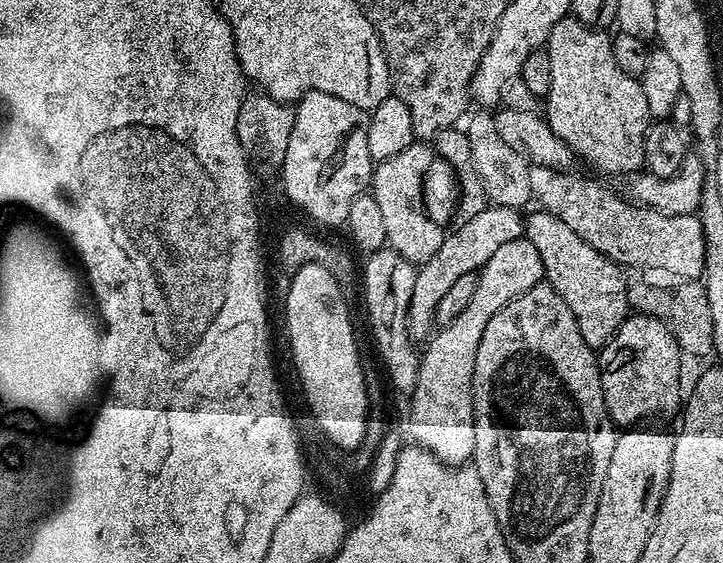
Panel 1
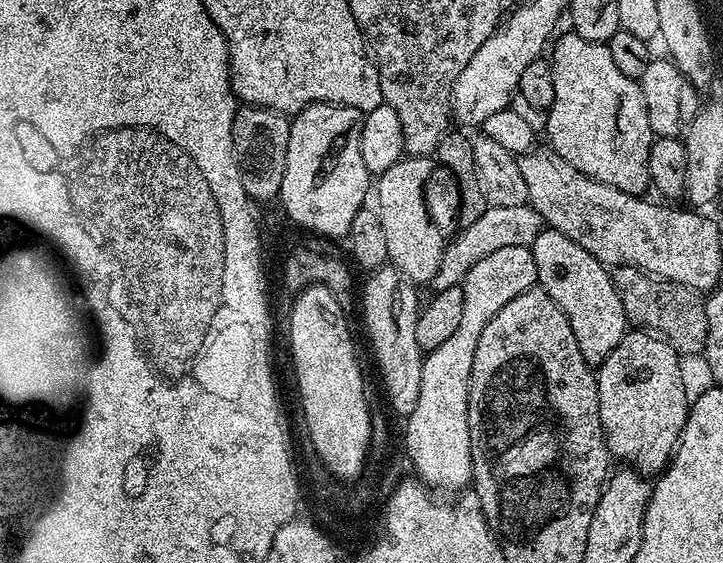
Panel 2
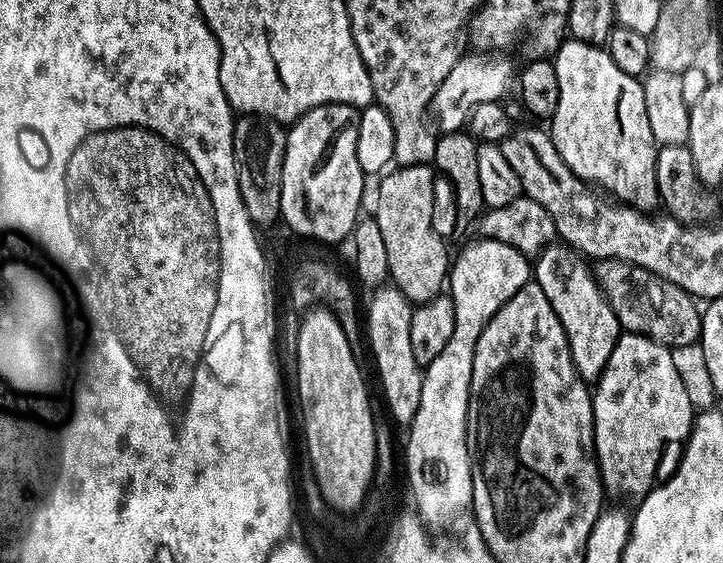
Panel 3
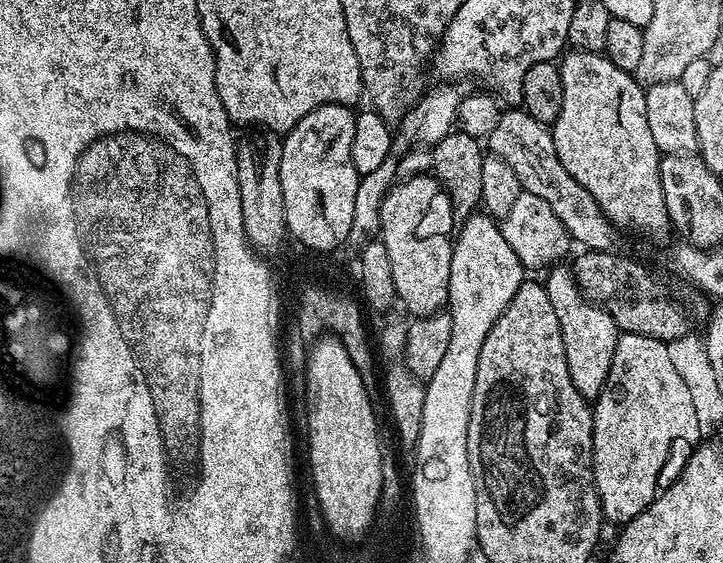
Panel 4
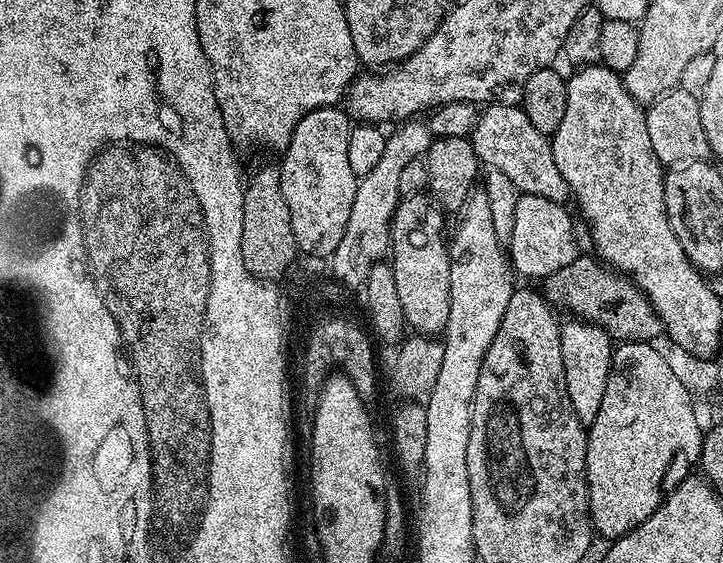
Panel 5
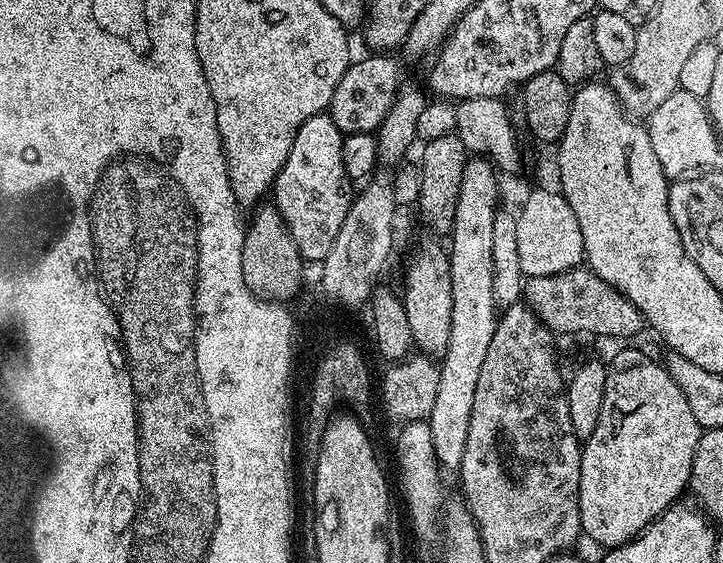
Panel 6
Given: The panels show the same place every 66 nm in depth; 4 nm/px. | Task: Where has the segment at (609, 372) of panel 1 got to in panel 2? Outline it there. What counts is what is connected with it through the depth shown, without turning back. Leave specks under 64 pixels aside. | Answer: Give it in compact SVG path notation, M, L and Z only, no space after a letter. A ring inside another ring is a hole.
M629 330L617 342L614 350L610 350L608 357L598 365L596 389L604 441L615 459L617 456L618 459L624 460L620 462L627 462L641 474L659 474L668 467L676 445L680 442L682 430L686 426L690 395L688 396L687 390L684 389L684 376L680 373L679 359L681 360L681 357L667 339L648 330Z

